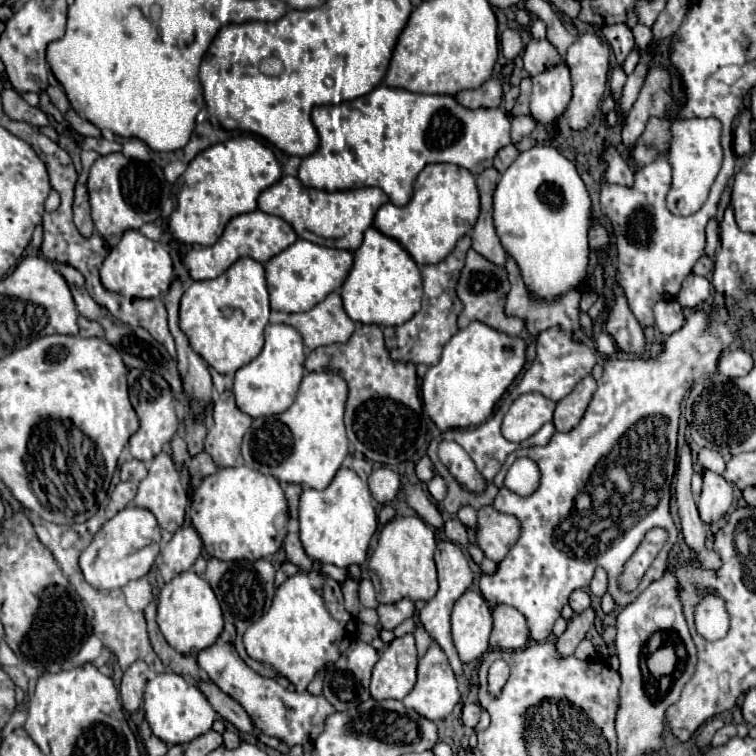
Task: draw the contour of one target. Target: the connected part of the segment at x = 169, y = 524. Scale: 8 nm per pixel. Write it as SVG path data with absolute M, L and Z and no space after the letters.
M166 451L158 453L152 459L152 463L148 467L148 477L138 485L138 493L134 497L134 505L152 511L154 517L158 519L158 525L162 529L166 529L168 533L176 533L182 527L186 505L188 505L188 493L180 485L180 473L176 471L176 467L174 467L174 463L172 463L172 459L170 459L170 455Z

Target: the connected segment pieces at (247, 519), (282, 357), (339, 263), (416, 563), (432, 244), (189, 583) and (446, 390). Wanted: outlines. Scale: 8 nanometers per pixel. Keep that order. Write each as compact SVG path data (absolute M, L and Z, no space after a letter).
M226 467L200 483L192 495L192 525L210 557L220 561L272 559L288 535L288 503L280 483L250 467Z
M268 325L264 331L266 343L262 353L252 359L248 365L240 367L234 375L234 397L236 405L242 413L250 417L264 417L264 415L278 415L286 411L296 397L304 375L304 343L298 331L290 325Z
M298 239L278 255L274 255L270 261L264 263L266 267L266 281L270 287L270 307L274 311L284 313L300 313L310 311L310 307L318 305L328 293L338 291L346 279L346 275L352 269L352 253L320 247L316 243Z
M418 515L388 521L380 531L378 547L374 549L368 563L368 575L374 583L376 599L380 603L396 603L404 597L412 601L432 599L438 591L434 551L436 551L434 531Z
M432 163L420 171L410 203L404 207L384 203L374 217L374 227L396 239L418 265L428 265L442 261L454 249L456 241L474 227L478 211L480 201L474 175L452 163Z
M184 571L166 583L158 595L158 627L172 649L180 655L198 655L200 651L212 647L224 629L224 619L220 603L212 587L194 571Z
M474 321L466 329L460 329L444 345L440 361L428 367L422 379L422 403L436 427L448 431L486 421L508 385L522 371L526 363L524 351L526 345L520 337L502 335L484 323Z

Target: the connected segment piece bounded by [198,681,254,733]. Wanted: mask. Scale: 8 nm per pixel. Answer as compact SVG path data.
M200 681L198 687L202 689L202 693L206 695L206 699L210 701L210 705L226 719L230 721L238 731L242 733L250 733L254 731L254 723L250 719L250 715L242 709L240 703L236 703L234 699L230 699L226 693L218 691L218 687L210 681Z

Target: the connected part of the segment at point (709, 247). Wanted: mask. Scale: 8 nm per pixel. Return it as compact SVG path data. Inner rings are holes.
M715 218L708 222L706 227L706 246L705 254L714 257L717 247L719 246L719 225Z

